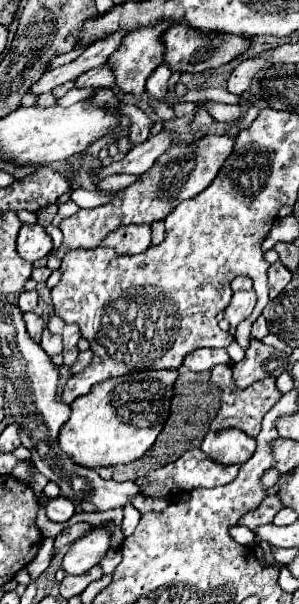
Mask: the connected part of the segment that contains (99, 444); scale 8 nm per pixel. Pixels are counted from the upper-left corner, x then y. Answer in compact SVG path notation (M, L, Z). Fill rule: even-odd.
M164 369L130 373L96 385L88 395L82 395L72 403L70 421L58 437L60 449L72 455L78 465L92 469L114 467L118 463L140 459L154 445L170 415L176 379L178 371Z

